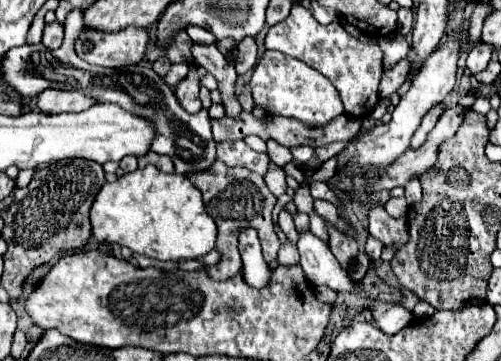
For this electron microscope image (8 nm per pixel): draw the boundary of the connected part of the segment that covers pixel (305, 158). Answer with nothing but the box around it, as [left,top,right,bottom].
[290,146,314,163]

